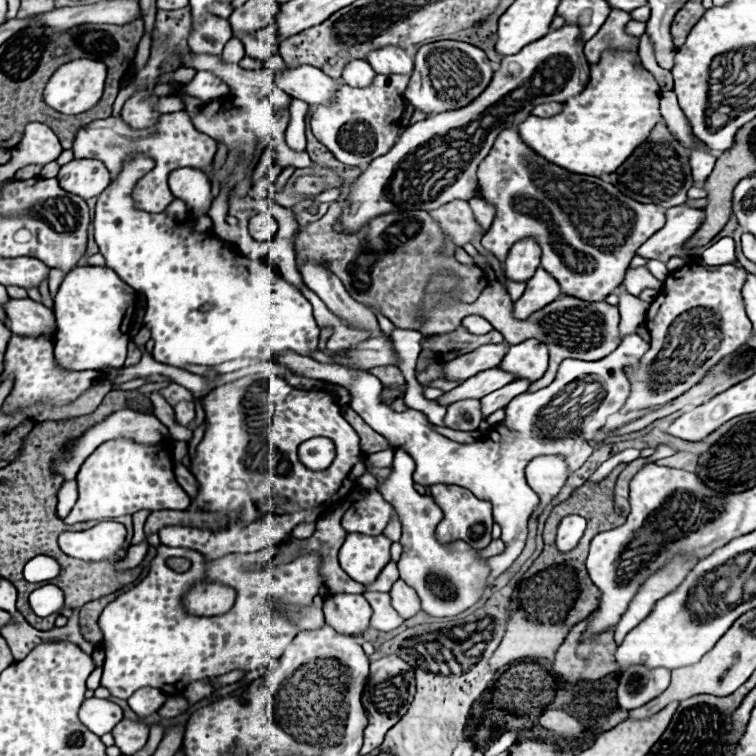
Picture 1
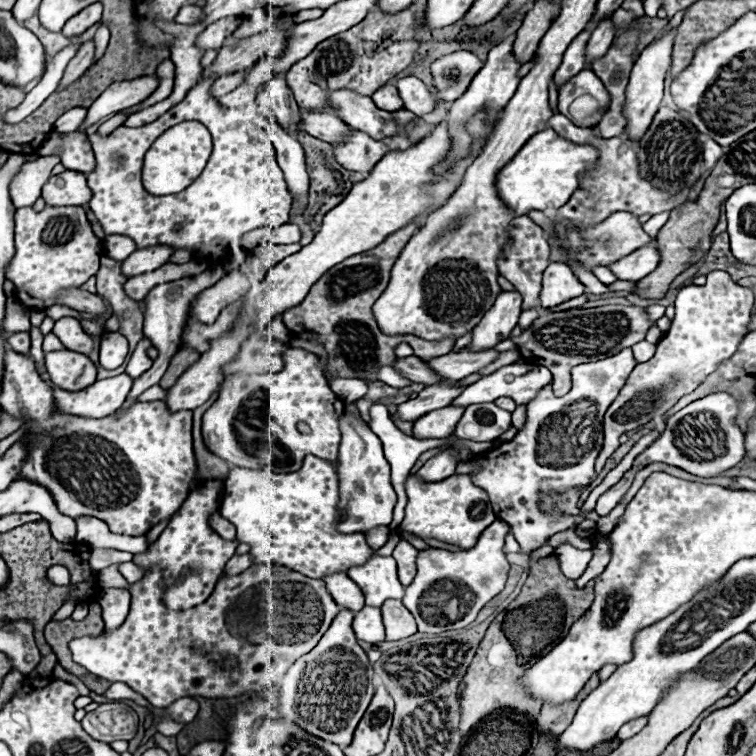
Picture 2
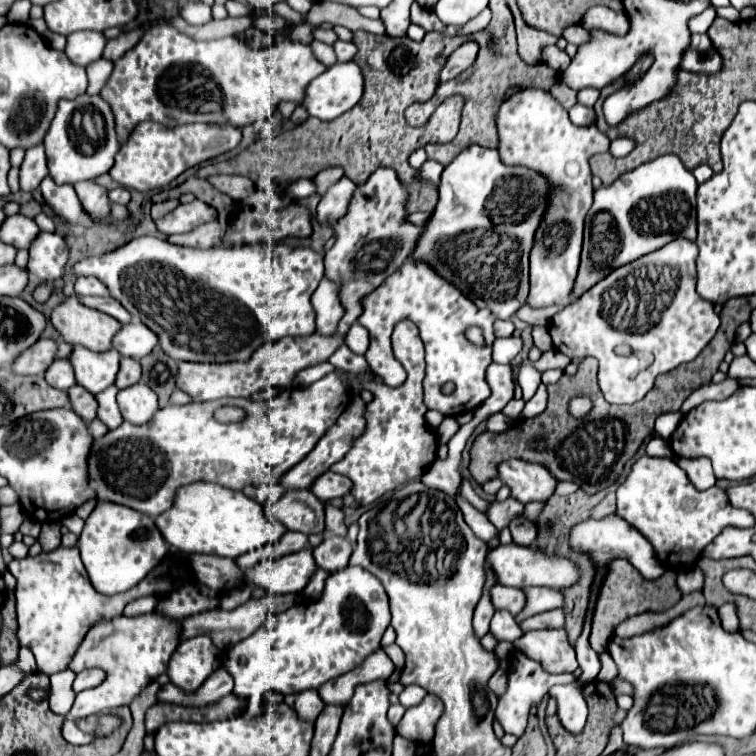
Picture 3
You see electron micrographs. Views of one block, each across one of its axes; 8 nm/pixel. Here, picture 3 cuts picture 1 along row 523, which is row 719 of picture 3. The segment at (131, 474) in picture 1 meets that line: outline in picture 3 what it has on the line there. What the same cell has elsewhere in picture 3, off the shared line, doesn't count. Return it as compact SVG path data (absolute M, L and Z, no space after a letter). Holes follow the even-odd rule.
M150 612L144 616L128 618L118 616L112 620L102 620L96 626L90 628L86 638L82 640L80 648L72 656L68 668L78 674L88 668L100 668L106 672L106 680L98 684L92 690L86 690L76 696L72 710L68 712L64 720L64 730L72 738L68 738L70 744L82 744L80 738L84 732L78 728L78 720L88 716L102 716L116 712L120 706L130 706L134 698L140 696L140 692L146 688L146 684L154 682L158 676L166 674L168 662L178 648L182 640L182 622L170 616L164 616L160 612Z

